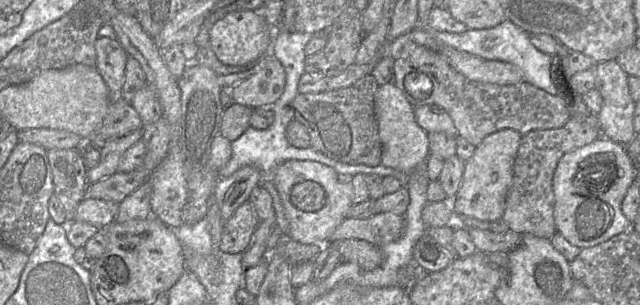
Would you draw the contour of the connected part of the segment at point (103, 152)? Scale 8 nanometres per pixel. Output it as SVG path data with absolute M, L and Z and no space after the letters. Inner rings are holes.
M140 128L123 137L106 142L100 148L99 164L95 168L88 170L88 183L98 182L117 173L124 152L142 138L143 128Z

